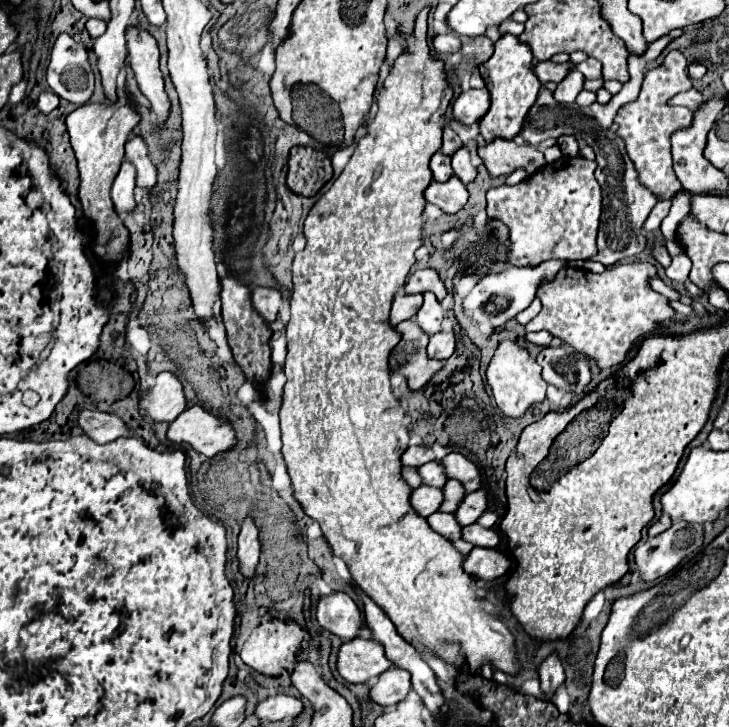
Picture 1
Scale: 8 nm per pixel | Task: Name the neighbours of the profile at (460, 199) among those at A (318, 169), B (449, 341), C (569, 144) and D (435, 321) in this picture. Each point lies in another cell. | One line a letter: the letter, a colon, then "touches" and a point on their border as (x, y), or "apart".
A: apart
B: apart
C: apart
D: apart

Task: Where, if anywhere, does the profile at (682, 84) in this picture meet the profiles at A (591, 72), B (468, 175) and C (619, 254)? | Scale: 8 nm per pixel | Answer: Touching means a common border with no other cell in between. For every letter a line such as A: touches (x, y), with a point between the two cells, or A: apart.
A: apart
B: apart
C: touches (635, 166)

